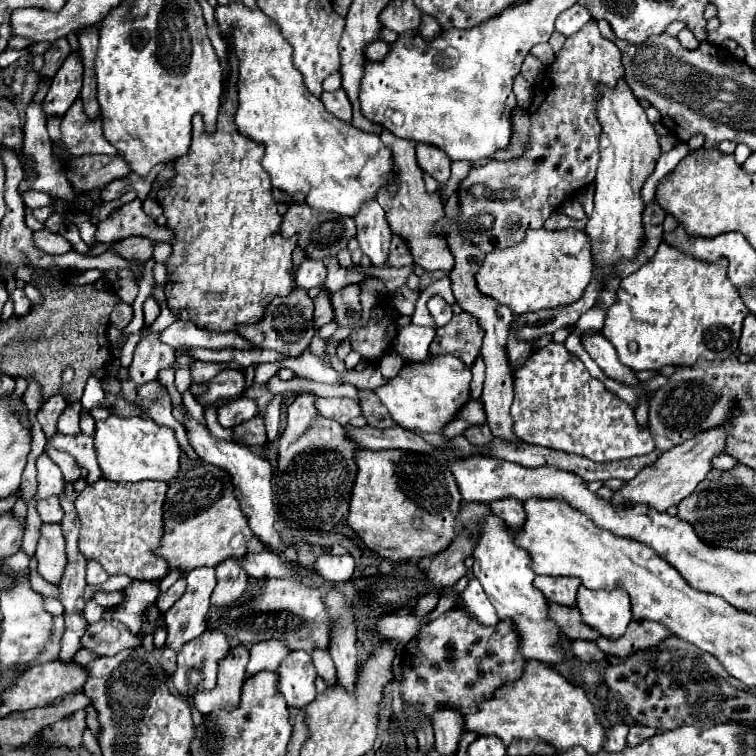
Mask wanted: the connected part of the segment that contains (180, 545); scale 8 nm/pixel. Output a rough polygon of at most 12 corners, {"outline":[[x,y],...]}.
{"outline":[[224,469],[180,473],[154,553],[186,575],[244,555]]}

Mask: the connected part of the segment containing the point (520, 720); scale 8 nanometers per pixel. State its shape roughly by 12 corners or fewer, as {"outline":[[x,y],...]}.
{"outline":[[526,661],[464,731],[598,753],[606,737],[584,689]]}

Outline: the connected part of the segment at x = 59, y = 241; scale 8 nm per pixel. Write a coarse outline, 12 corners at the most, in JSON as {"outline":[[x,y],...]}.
{"outline":[[36,231],[34,241],[50,255],[72,251],[62,235]]}

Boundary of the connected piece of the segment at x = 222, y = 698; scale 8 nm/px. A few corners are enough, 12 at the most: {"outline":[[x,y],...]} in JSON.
{"outline":[[230,647],[212,691],[196,693],[196,709],[236,709],[246,679],[248,647]]}

